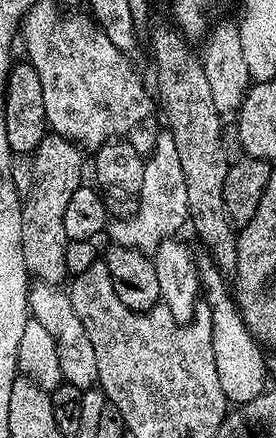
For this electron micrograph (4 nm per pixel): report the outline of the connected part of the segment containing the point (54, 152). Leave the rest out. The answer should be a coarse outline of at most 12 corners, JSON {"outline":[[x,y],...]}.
{"outline":[[49,133],[23,196],[28,274],[63,284],[66,201],[85,152]]}

